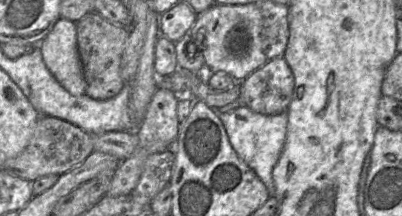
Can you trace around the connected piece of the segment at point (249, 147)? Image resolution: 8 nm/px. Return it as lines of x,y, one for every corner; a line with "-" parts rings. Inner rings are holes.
240,106
228,113
218,114
229,142
238,156
256,173
266,186
269,197
275,196
273,169
282,153
287,135
287,112
264,115
246,106

